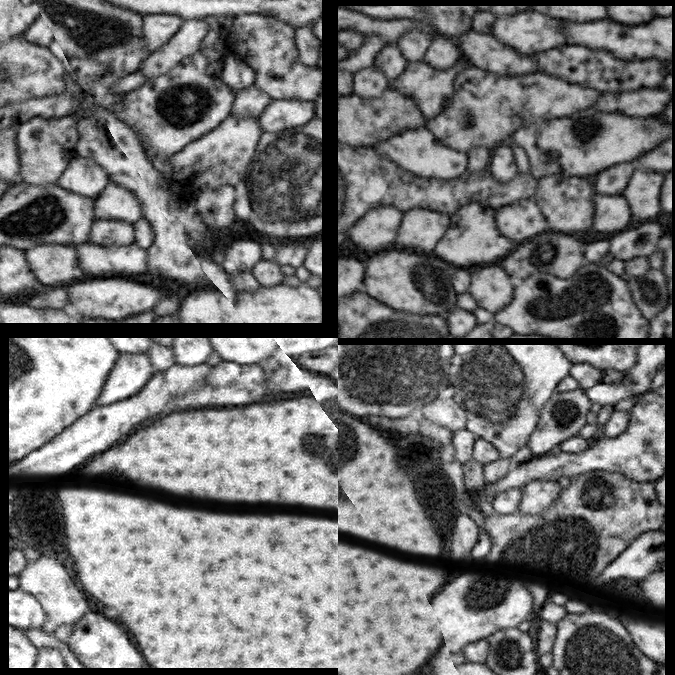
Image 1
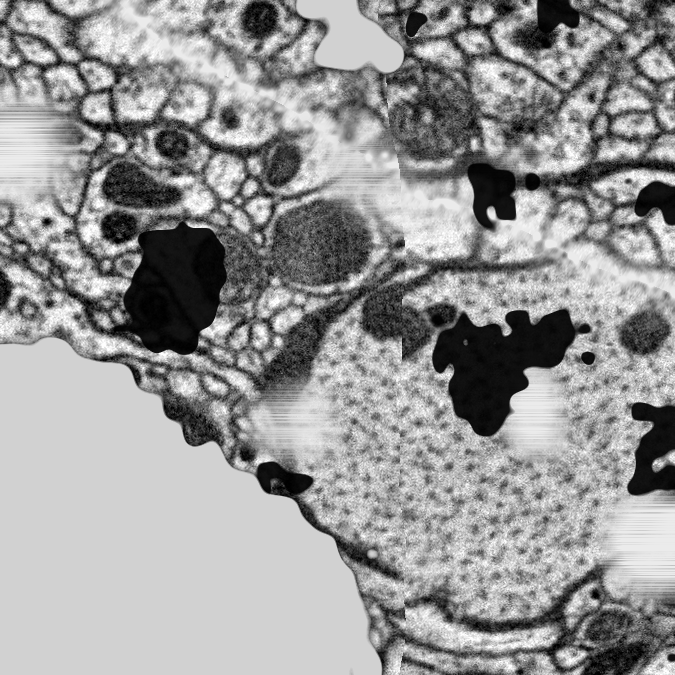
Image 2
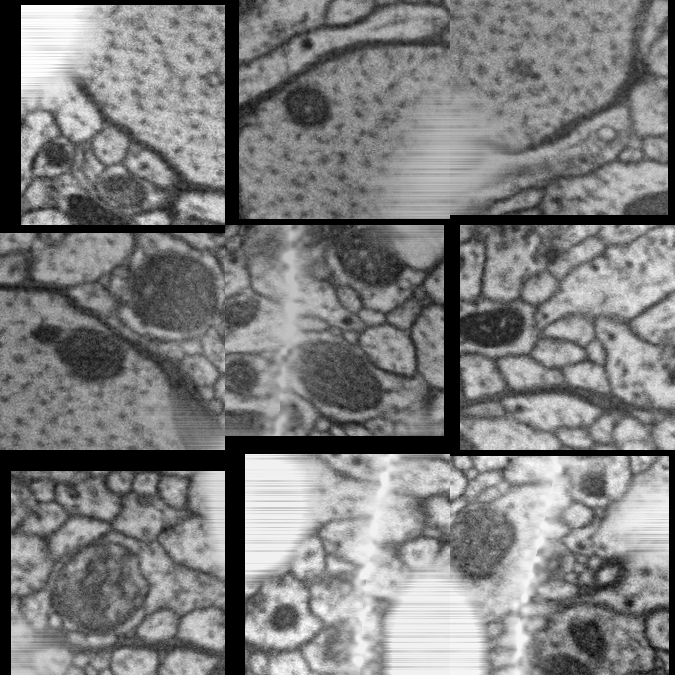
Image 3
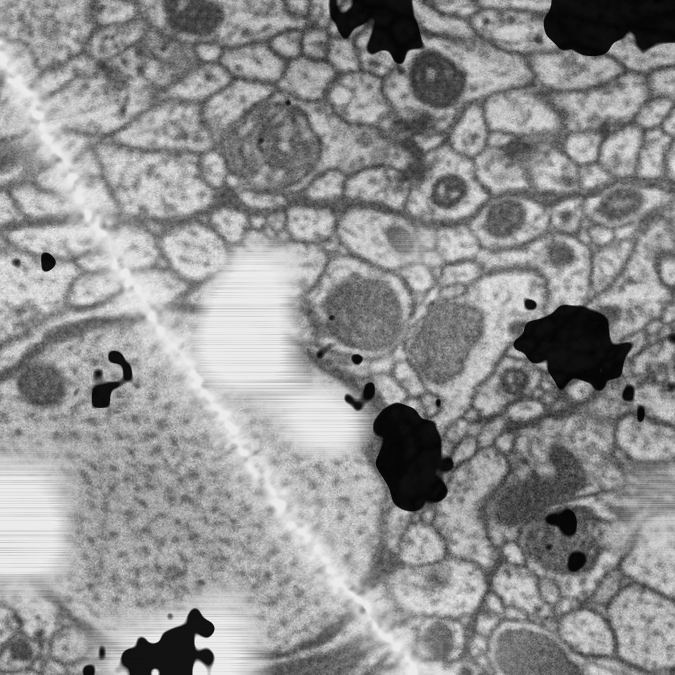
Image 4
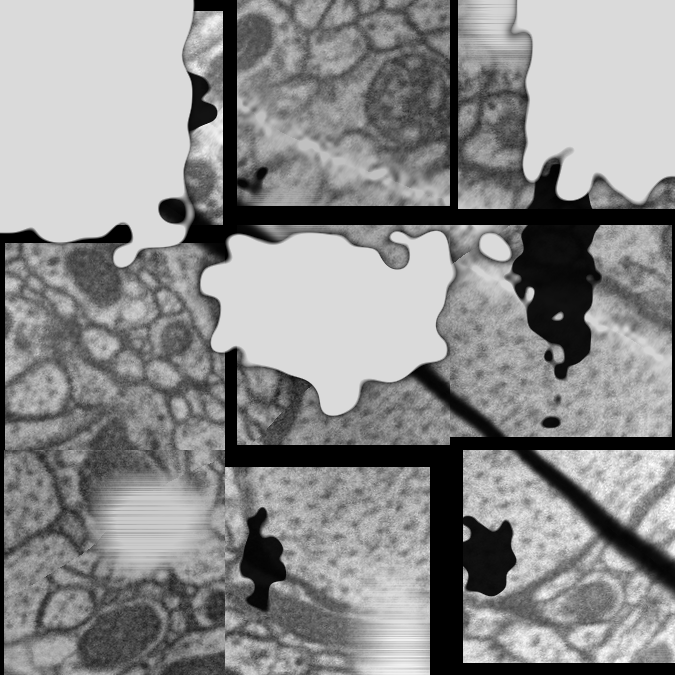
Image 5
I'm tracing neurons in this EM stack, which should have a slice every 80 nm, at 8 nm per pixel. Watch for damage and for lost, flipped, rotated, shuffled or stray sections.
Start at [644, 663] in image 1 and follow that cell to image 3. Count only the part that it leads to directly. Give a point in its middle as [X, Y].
[336, 375]

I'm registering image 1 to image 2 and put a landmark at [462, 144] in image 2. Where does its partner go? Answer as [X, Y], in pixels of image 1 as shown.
[261, 214]

